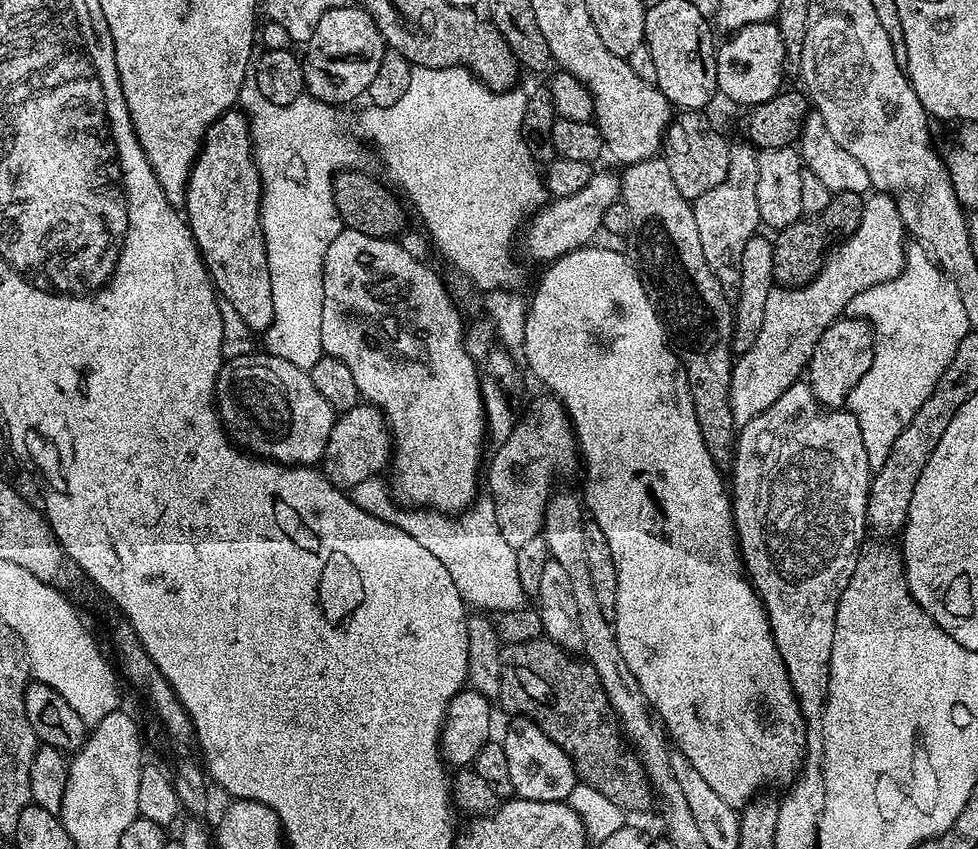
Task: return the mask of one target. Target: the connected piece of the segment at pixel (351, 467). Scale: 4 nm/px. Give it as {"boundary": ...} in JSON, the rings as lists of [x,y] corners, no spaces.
{"boundary":[[[367,402],[356,404],[350,410],[339,413],[330,430],[322,461],[322,471],[337,488],[350,490],[358,482],[379,477],[380,471],[389,467],[392,458],[392,433],[380,409]]]}

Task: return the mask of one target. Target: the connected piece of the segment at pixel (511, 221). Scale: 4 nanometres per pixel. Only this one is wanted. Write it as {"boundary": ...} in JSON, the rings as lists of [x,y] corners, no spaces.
{"boundary":[[[417,68],[410,74],[406,94],[389,108],[368,106],[360,116],[360,128],[376,143],[376,152],[388,167],[388,176],[400,184],[424,219],[435,251],[441,252],[462,275],[483,290],[507,289],[520,280],[520,268],[512,261],[512,239],[517,239],[530,214],[545,203],[546,184],[535,172],[522,134],[528,96],[517,90],[487,88],[468,69]]]}

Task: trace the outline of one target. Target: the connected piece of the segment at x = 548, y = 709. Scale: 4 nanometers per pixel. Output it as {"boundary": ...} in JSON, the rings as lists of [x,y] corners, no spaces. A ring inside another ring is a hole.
{"boundary":[[[545,638],[517,644],[504,644],[500,650],[500,657],[502,658],[502,682],[498,704],[500,703],[506,711],[512,712],[508,714],[513,717],[526,717],[538,726],[538,730],[542,730],[542,734],[546,734],[546,738],[550,738],[550,742],[558,742],[558,746],[562,746],[562,750],[566,750],[566,754],[572,760],[577,777],[583,783],[594,786],[598,794],[606,794],[606,798],[610,798],[610,802],[614,802],[619,808],[632,813],[639,808],[648,808],[651,804],[653,807],[654,793],[646,770],[640,765],[636,751],[625,738],[620,720],[606,698],[606,690],[602,690],[602,682],[594,666],[589,664],[587,659],[575,660],[577,657],[571,651],[560,648]]]}

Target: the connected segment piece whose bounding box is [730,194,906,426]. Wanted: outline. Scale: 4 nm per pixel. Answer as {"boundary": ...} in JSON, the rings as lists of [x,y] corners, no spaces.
{"boundary":[[[888,194],[869,195],[864,202],[862,222],[858,230],[854,230],[854,234],[847,237],[825,259],[820,267],[820,273],[809,284],[802,284],[799,288],[773,286],[770,294],[766,294],[766,314],[762,317],[762,330],[758,330],[758,338],[754,338],[754,346],[739,353],[738,359],[732,366],[730,410],[734,414],[734,422],[737,426],[746,425],[758,414],[762,414],[762,410],[769,408],[791,384],[797,383],[805,375],[808,364],[812,361],[814,346],[818,346],[818,338],[822,338],[822,334],[835,320],[841,319],[854,294],[875,284],[893,280],[904,269],[906,220],[900,217],[900,208],[895,203],[899,204]]]}

